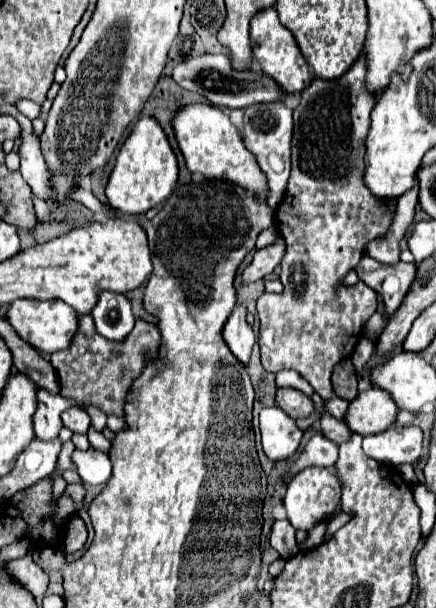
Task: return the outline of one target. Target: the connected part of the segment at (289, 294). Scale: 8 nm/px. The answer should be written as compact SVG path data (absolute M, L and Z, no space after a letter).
M364 52L360 54L360 58L350 66L350 70L346 74L342 74L338 80L322 80L322 78L314 78L312 84L302 92L302 100L298 104L298 108L294 110L294 138L292 138L292 174L288 180L288 190L286 190L286 200L278 206L276 210L276 228L282 234L282 238L286 240L286 256L282 260L282 274L280 274L280 282L284 284L284 292L282 294L262 294L258 298L258 318L260 318L260 334L258 334L258 344L260 344L260 354L262 354L262 366L266 372L280 372L280 370L296 370L302 378L306 378L312 388L324 398L330 400L332 392L332 384L330 384L330 374L332 368L342 362L344 358L352 356L356 344L358 344L358 336L362 332L364 322L376 312L378 308L378 296L372 288L368 288L364 282L358 282L354 286L344 286L342 278L360 262L360 258L364 256L364 246L370 240L382 238L388 228L390 222L394 220L396 214L396 200L388 200L388 198L380 198L374 196L368 186L364 184L364 152L366 152L366 134L370 128L370 110L376 104L376 96L366 88L366 56Z

